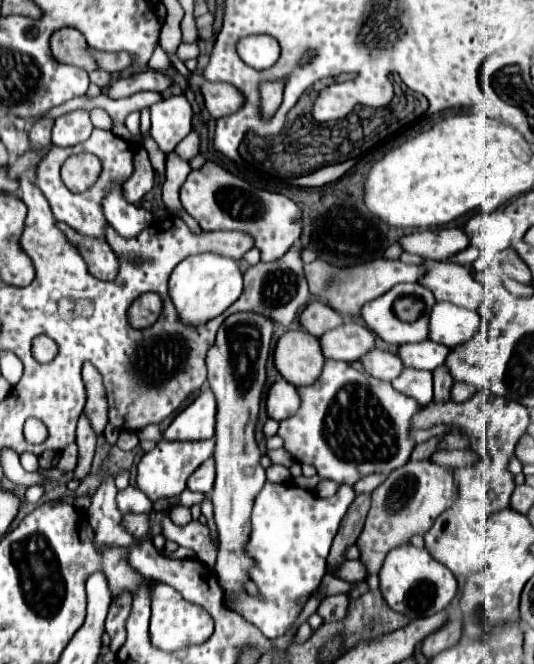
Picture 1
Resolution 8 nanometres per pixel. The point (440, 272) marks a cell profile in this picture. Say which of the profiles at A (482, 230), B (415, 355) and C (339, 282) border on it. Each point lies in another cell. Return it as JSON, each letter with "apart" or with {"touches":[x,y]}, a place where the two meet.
{"A":"apart","B":"apart","C":{"touches":[422,273]}}

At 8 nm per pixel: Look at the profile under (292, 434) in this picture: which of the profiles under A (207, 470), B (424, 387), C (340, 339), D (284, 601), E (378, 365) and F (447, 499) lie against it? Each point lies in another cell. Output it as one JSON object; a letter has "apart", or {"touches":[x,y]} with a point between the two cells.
{"A":"apart","B":{"touches":[403,394]},"C":{"touches":[342,360]},"D":{"touches":[346,484]},"E":{"touches":[371,374]},"F":{"touches":[398,467]}}

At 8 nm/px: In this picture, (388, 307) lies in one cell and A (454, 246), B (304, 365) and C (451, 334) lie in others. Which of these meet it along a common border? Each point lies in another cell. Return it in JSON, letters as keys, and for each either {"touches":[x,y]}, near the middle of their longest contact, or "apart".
{"A":"apart","B":"apart","C":{"touches":[429,320]}}

